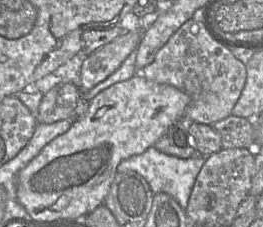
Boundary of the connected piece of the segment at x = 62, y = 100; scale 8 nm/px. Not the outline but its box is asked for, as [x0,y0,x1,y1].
[36,83,82,124]

